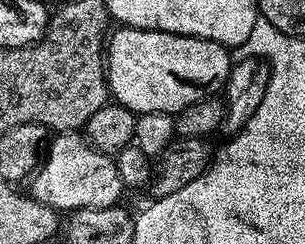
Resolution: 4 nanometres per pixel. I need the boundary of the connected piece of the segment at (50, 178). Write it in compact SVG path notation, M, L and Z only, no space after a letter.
M78 131L59 132L51 138L43 161L30 183L31 198L62 213L80 208L113 207L121 200L121 193L124 193L115 160L92 147Z

